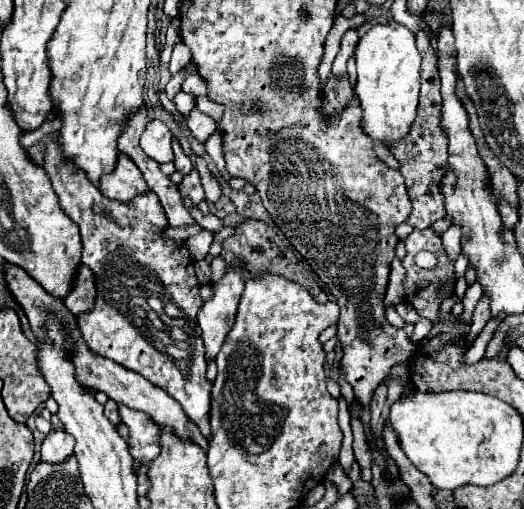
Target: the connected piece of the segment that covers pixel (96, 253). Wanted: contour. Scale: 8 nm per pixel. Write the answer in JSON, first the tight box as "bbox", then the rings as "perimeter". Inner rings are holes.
{"bbox":[43,132,211,438],"perimeter":[[[59,132],[49,136],[43,168],[51,178],[61,208],[81,228],[81,242],[83,242],[81,262],[87,264],[95,274],[95,288],[97,288],[95,304],[91,310],[81,312],[77,316],[77,324],[85,344],[91,348],[91,352],[105,356],[145,376],[149,382],[153,382],[159,388],[165,388],[165,392],[169,392],[169,396],[173,396],[181,404],[189,420],[193,420],[199,426],[201,434],[205,438],[211,438],[211,428],[209,428],[211,384],[205,380],[205,368],[207,368],[205,348],[201,340],[201,330],[197,326],[197,312],[203,306],[203,300],[199,296],[201,284],[195,276],[193,258],[189,256],[187,246],[183,242],[165,240],[159,234],[159,226],[161,226],[159,222],[167,222],[159,198],[153,192],[139,194],[129,202],[113,202],[105,198],[93,186],[93,182],[89,182],[87,174],[83,170],[77,170],[77,166],[73,166],[73,162],[65,158],[59,144]]]}

